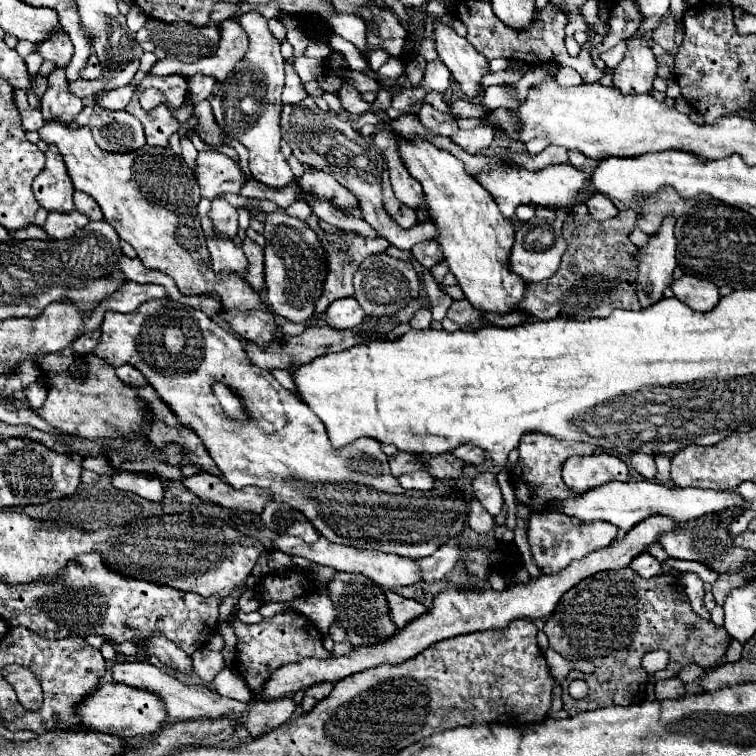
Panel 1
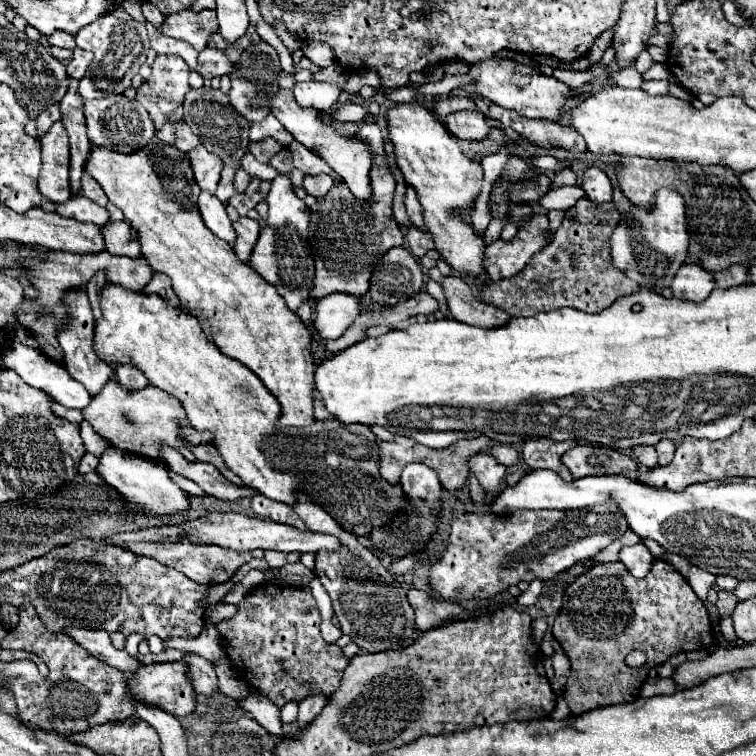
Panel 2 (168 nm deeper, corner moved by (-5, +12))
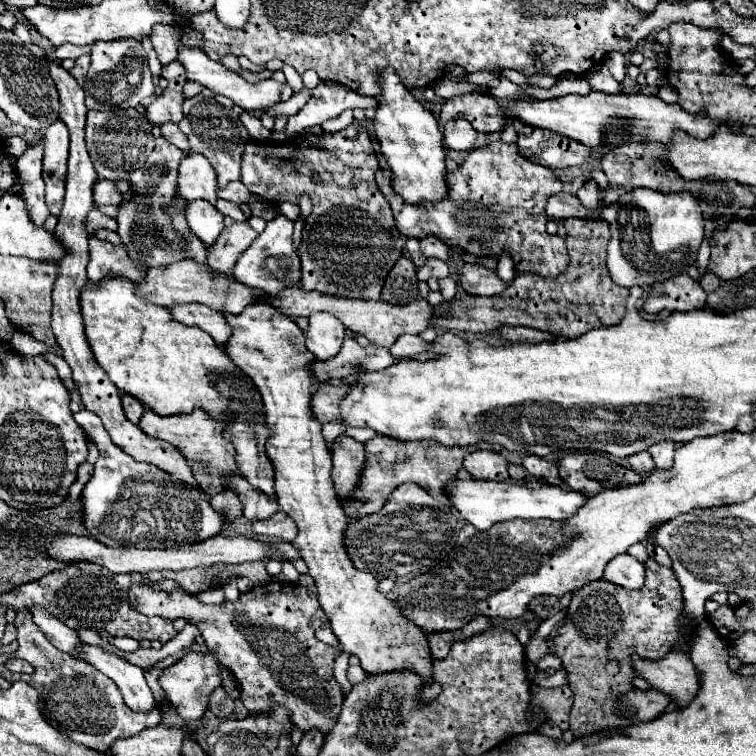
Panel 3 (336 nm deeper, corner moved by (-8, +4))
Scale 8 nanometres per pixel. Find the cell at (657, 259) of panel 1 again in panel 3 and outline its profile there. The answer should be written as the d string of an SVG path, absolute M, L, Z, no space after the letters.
M635 188L625 196L619 196L615 204L605 206L601 218L611 226L611 240L607 248L607 268L615 284L623 288L631 286L651 286L659 280L669 280L673 276L685 274L689 266L695 264L697 250L703 242L703 210L691 192L663 194L651 188Z

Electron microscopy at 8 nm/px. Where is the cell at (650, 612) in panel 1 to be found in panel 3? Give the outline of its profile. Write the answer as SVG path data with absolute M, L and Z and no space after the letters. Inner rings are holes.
M647 560L645 562L645 570L647 570L647 580L643 588L639 590L627 590L627 588L619 588L617 584L607 584L605 580L597 580L595 584L587 584L587 588L581 588L579 592L573 592L571 604L567 608L567 616L563 626L557 630L555 638L553 638L553 654L561 658L563 668L567 672L569 678L569 688L573 690L573 710L571 710L571 732L575 738L585 738L589 734L601 732L601 730L615 730L615 728L627 728L627 720L623 720L621 716L615 714L615 702L621 694L627 694L629 690L633 690L631 682L635 678L629 660L631 660L631 652L637 652L643 658L649 660L659 660L663 658L667 652L671 652L671 648L675 646L677 638L679 638L679 616L683 612L683 596L681 596L681 586L673 574L671 568L657 564L655 560ZM609 660L619 662L619 672L617 674L609 674L605 670L605 664Z

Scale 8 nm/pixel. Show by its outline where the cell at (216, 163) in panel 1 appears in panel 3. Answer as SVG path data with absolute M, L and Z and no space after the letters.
M189 154L181 160L177 176L177 194L183 200L207 200L215 206L217 202L217 180L215 170L205 156Z

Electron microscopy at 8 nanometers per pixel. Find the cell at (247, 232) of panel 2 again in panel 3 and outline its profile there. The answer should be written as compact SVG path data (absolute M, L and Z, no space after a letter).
M233 222L211 246L207 246L207 264L217 272L231 274L235 260L255 238L257 232L249 226L249 222Z

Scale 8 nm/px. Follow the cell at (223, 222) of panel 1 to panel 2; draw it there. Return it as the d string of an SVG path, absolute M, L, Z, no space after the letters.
M198 88L198 90L190 90L188 96L184 98L184 120L186 124L192 128L192 132L196 132L200 136L200 142L206 150L210 150L212 154L220 156L224 162L224 170L222 170L222 178L216 190L216 196L220 202L228 204L228 200L238 194L234 188L234 172L236 168L240 168L240 158L246 152L250 140L248 140L248 120L244 120L244 116L240 116L228 96L222 90L214 90L214 88Z

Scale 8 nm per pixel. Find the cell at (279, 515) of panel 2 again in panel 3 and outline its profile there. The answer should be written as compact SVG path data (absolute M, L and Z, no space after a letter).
M277 512L275 516L271 516L267 520L255 520L253 532L261 534L261 536L273 536L283 542L291 542L297 536L295 522L285 512Z

